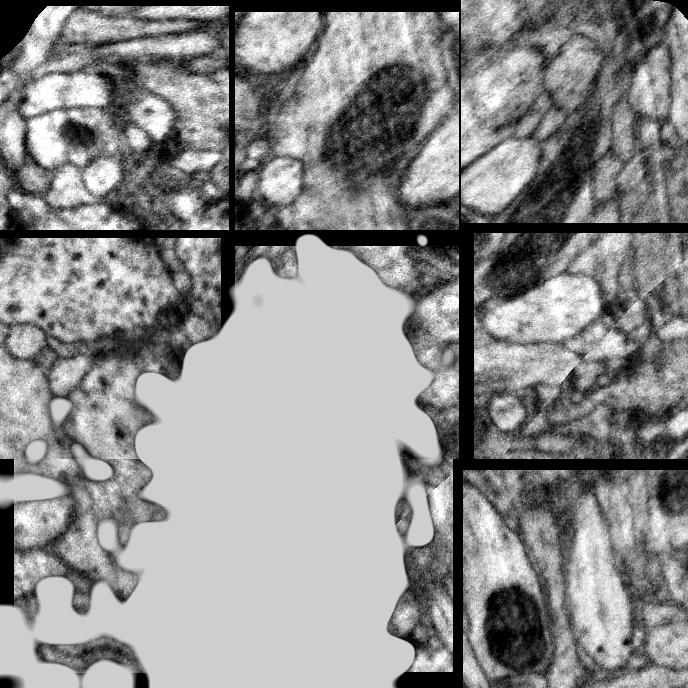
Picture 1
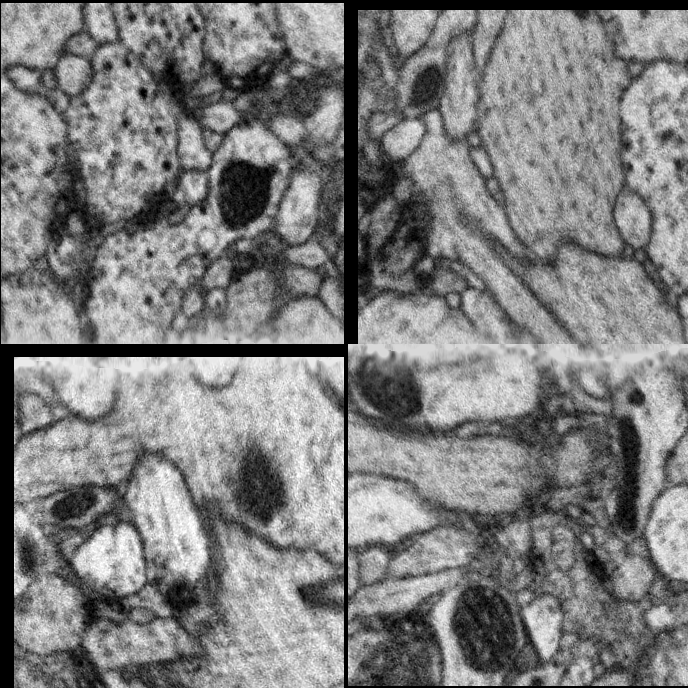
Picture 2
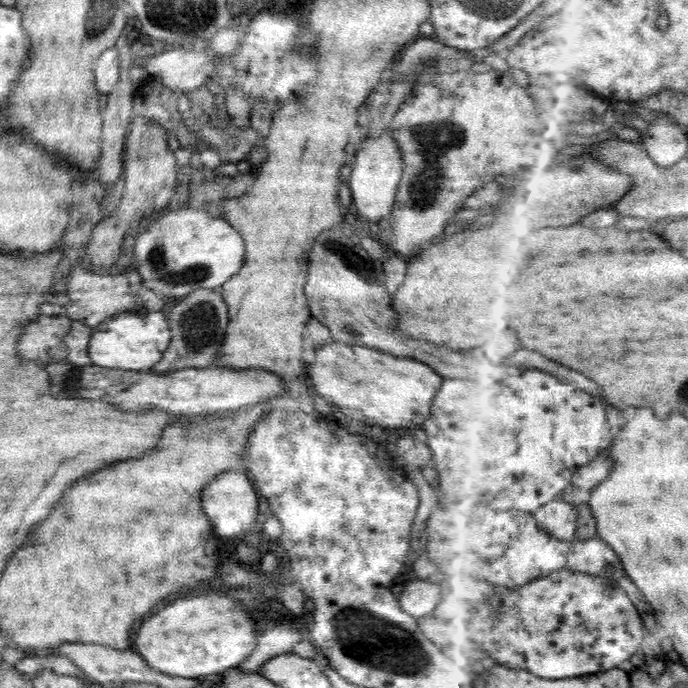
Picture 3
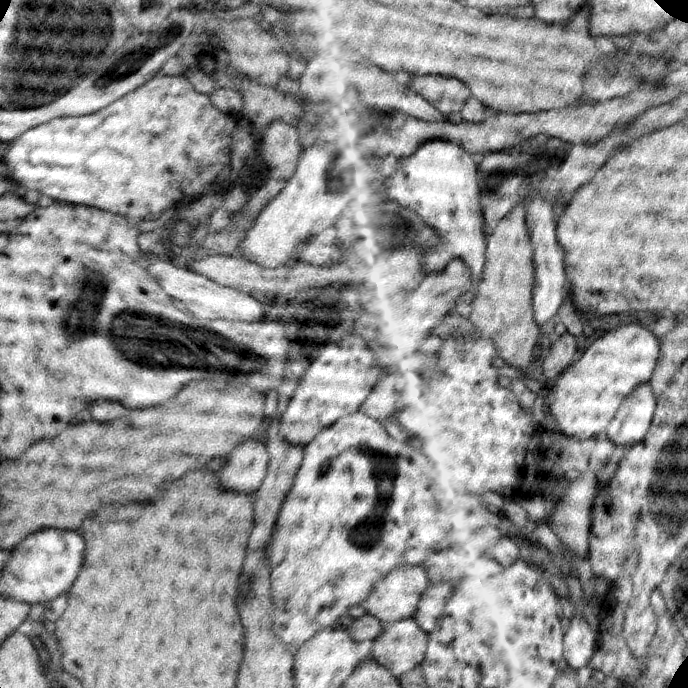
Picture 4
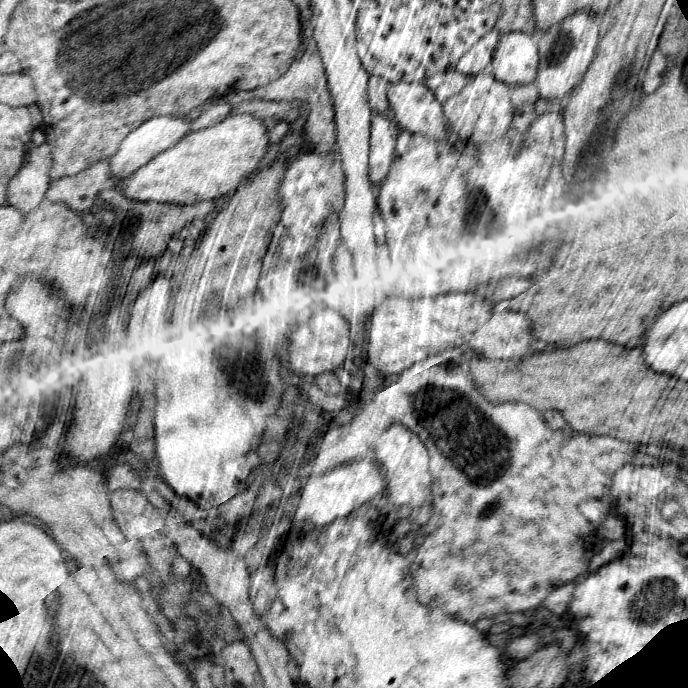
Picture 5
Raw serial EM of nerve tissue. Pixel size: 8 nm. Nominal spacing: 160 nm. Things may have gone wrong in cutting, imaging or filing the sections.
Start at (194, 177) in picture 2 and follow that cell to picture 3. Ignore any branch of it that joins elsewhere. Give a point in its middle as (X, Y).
(419, 598)

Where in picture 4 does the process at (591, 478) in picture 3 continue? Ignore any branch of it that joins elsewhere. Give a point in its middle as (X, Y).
(324, 665)

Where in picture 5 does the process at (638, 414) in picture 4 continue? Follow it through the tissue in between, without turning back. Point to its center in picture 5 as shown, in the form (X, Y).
(151, 138)

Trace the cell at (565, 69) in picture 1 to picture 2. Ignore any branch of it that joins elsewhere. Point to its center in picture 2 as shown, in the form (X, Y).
(108, 644)

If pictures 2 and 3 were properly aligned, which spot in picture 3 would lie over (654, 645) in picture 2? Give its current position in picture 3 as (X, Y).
(84, 184)

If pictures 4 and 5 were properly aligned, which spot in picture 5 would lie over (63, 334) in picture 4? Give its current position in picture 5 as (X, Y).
(532, 491)

